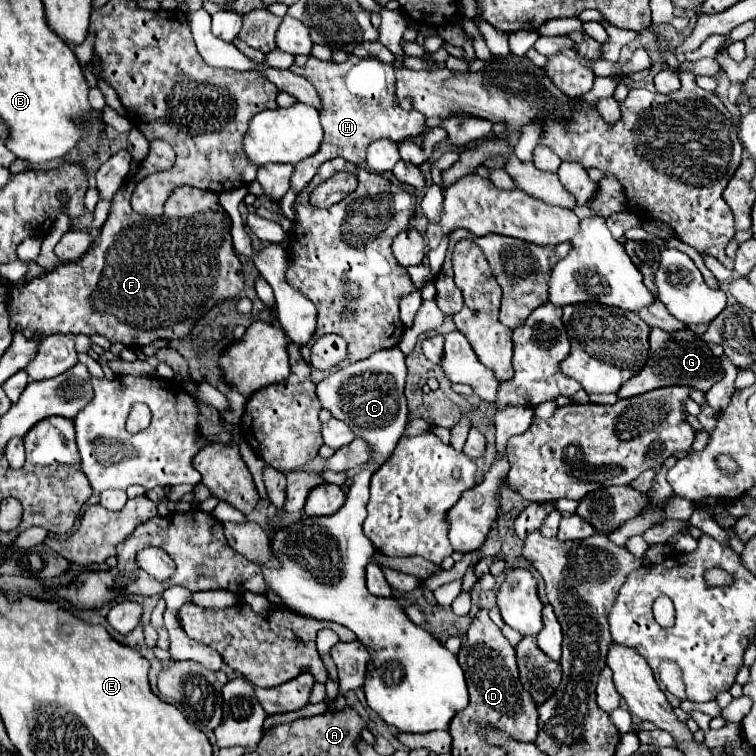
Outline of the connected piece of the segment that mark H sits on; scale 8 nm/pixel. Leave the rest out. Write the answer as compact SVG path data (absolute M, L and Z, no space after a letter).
M350 54L342 64L338 62L322 62L316 58L308 58L304 66L304 78L314 84L322 108L320 108L320 120L324 128L324 140L320 144L320 150L298 162L294 168L294 174L290 178L290 188L300 194L310 180L314 178L316 170L326 162L334 158L344 158L348 162L354 162L356 166L364 164L366 148L376 138L388 138L394 142L416 138L426 132L426 118L416 110L404 110L394 100L394 66L384 64L374 58L356 58Z

